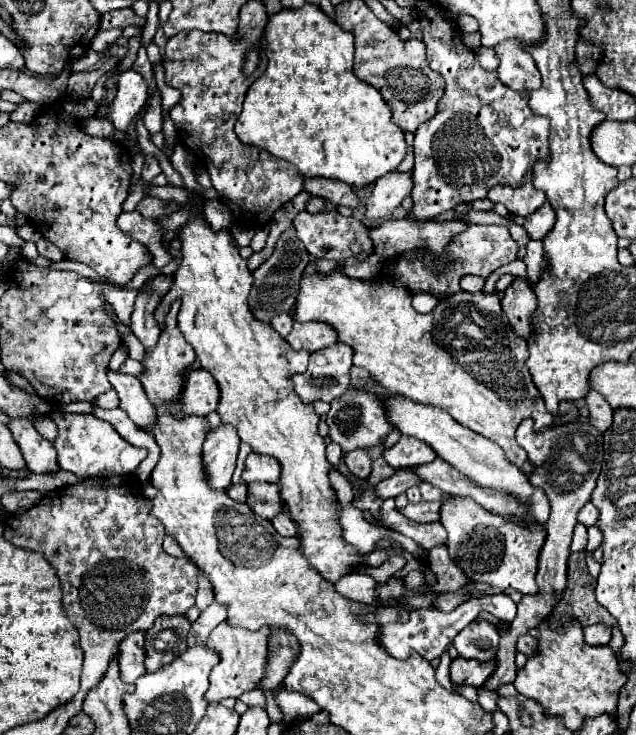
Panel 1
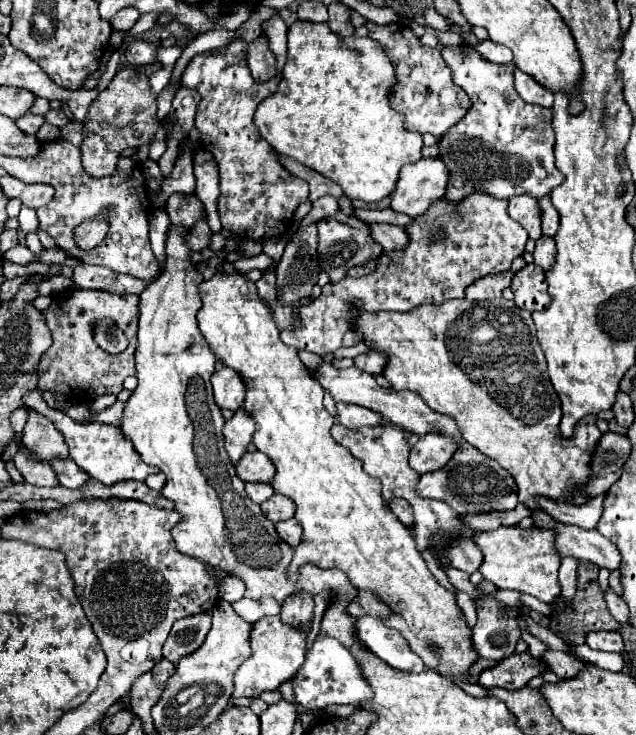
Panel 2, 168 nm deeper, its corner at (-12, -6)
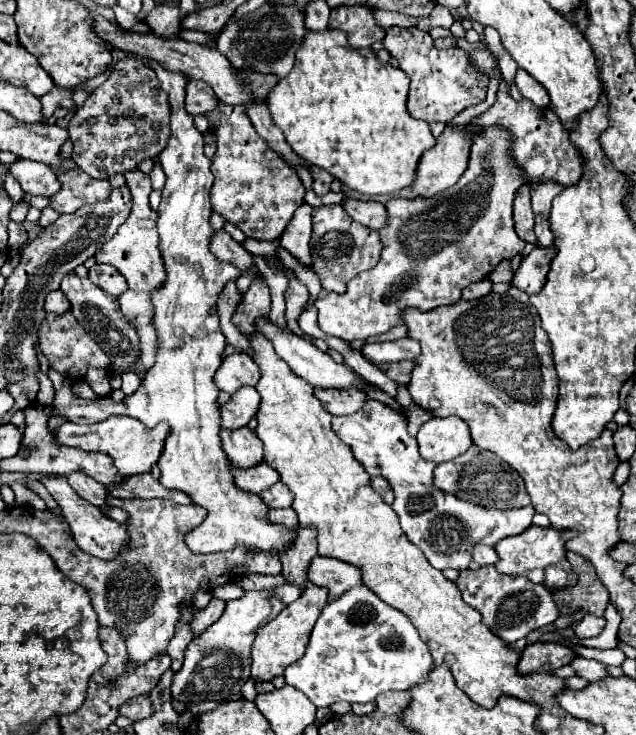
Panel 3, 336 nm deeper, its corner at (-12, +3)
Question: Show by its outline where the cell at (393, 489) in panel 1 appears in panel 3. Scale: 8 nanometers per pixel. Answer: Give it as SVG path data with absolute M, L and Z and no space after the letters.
M472 445L472 449L468 449L468 453L456 457L452 461L440 463L436 467L434 481L436 481L438 489L452 493L464 501L484 505L484 507L514 509L514 507L530 505L530 495L524 487L522 477L506 461L502 461L494 453L488 453L476 445Z

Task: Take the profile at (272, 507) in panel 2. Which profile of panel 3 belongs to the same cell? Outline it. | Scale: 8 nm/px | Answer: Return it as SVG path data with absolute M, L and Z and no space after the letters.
M276 483L272 485L270 489L266 489L264 493L260 493L260 499L270 507L270 509L276 509L276 507L290 507L292 503L292 493L290 489L284 485L284 483Z

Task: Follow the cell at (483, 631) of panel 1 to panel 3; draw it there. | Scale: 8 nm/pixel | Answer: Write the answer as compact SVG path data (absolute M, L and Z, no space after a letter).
M494 565L480 567L478 571L458 571L456 585L462 591L464 601L482 613L482 623L488 625L490 631L506 643L516 643L530 631L542 629L560 617L560 611L552 599L552 591L546 585L536 585L528 577L512 577L498 573Z

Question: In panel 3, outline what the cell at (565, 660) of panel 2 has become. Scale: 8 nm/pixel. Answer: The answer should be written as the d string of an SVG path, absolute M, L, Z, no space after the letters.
M578 657L578 659L572 661L570 665L578 671L580 677L584 677L584 679L588 679L588 681L592 681L592 683L594 683L594 681L602 681L602 679L608 677L608 669L606 669L606 665L600 663L600 661L594 661L594 659Z

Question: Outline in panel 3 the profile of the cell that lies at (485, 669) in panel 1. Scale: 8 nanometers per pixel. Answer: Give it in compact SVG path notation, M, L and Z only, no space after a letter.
M532 643L522 651L518 671L556 671L558 667L570 665L578 653L564 643Z

